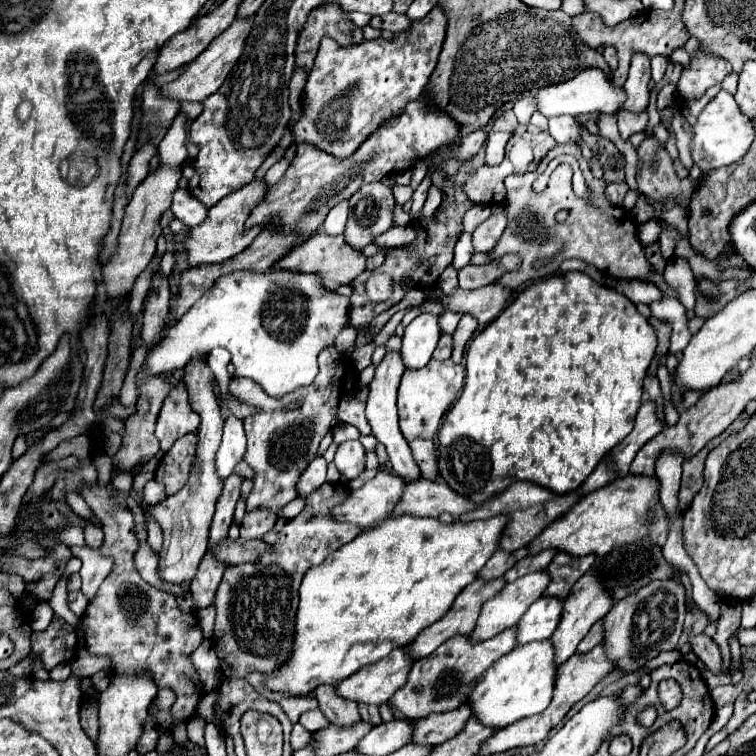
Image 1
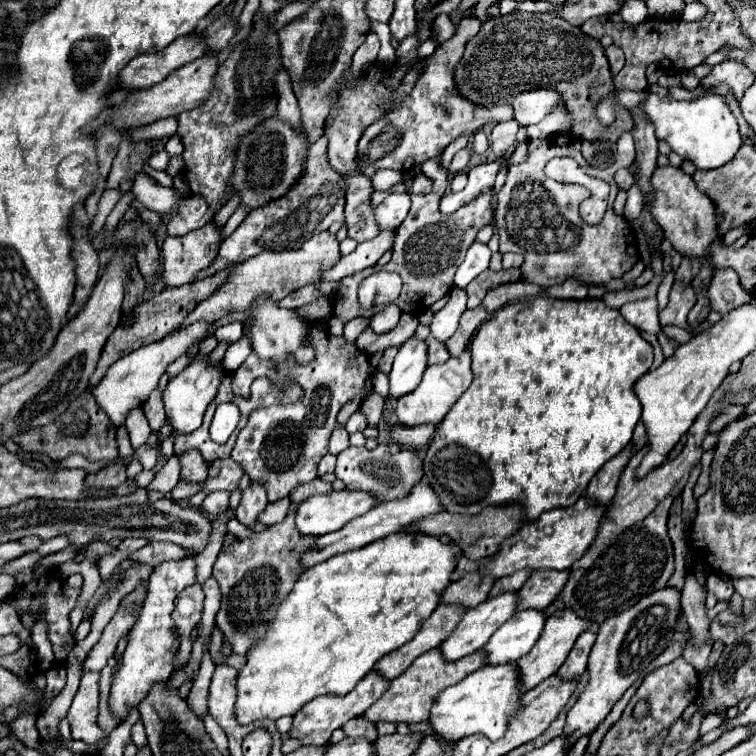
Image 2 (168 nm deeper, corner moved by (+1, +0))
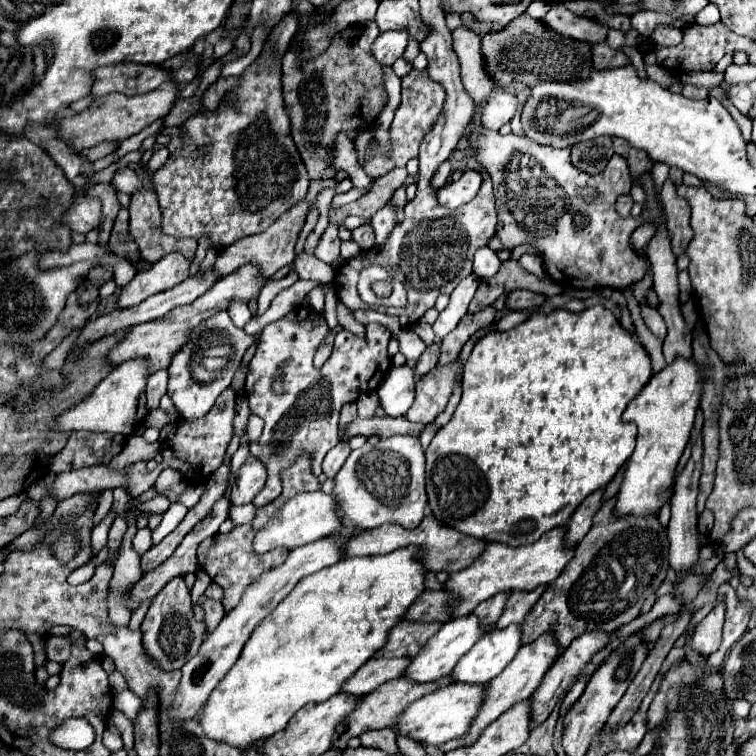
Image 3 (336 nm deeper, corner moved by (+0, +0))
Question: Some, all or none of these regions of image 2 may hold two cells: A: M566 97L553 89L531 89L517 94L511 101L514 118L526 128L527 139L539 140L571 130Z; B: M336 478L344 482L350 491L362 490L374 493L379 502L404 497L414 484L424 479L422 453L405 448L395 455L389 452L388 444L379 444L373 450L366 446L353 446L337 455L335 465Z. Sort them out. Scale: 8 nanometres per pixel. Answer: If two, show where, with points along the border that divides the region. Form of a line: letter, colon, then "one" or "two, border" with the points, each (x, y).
A: two, border (563, 106), (559, 105), (542, 120), (528, 124), (525, 127)
B: one

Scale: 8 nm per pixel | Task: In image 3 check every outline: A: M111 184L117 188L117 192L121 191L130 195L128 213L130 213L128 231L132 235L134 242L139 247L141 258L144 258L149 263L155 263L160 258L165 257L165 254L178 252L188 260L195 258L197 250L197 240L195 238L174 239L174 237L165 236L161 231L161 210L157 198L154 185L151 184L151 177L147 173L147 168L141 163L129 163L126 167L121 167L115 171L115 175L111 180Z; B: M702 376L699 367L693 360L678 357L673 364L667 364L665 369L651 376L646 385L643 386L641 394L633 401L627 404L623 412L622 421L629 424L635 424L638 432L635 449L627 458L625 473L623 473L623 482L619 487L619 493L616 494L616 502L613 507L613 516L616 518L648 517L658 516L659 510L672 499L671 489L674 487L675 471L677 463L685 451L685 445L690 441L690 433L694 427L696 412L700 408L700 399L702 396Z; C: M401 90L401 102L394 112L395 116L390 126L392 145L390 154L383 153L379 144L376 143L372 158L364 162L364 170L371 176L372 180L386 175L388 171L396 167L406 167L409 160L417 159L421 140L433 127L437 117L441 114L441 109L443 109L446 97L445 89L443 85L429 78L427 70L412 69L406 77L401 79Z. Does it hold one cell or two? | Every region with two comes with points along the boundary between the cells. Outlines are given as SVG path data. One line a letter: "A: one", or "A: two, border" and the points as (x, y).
A: two, border (128, 166), (137, 174), (141, 183), (141, 186), (130, 196)
B: one
C: one

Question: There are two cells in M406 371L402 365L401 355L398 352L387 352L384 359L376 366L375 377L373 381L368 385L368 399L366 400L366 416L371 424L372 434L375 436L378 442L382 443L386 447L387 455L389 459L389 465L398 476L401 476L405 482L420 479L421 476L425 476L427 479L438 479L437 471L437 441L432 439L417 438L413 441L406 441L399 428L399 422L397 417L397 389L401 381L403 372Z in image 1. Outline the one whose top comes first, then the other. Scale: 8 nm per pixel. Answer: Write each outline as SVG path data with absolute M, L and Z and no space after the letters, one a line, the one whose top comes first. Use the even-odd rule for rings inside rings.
M387 352L384 359L376 366L375 377L368 385L368 399L366 400L366 416L371 424L372 434L378 442L386 447L389 465L405 482L420 479L421 473L417 462L413 460L408 441L403 437L397 417L397 389L403 372L401 355L398 352Z
M417 438L408 441L413 460L417 462L421 476L427 479L438 479L437 471L437 441L432 439Z

